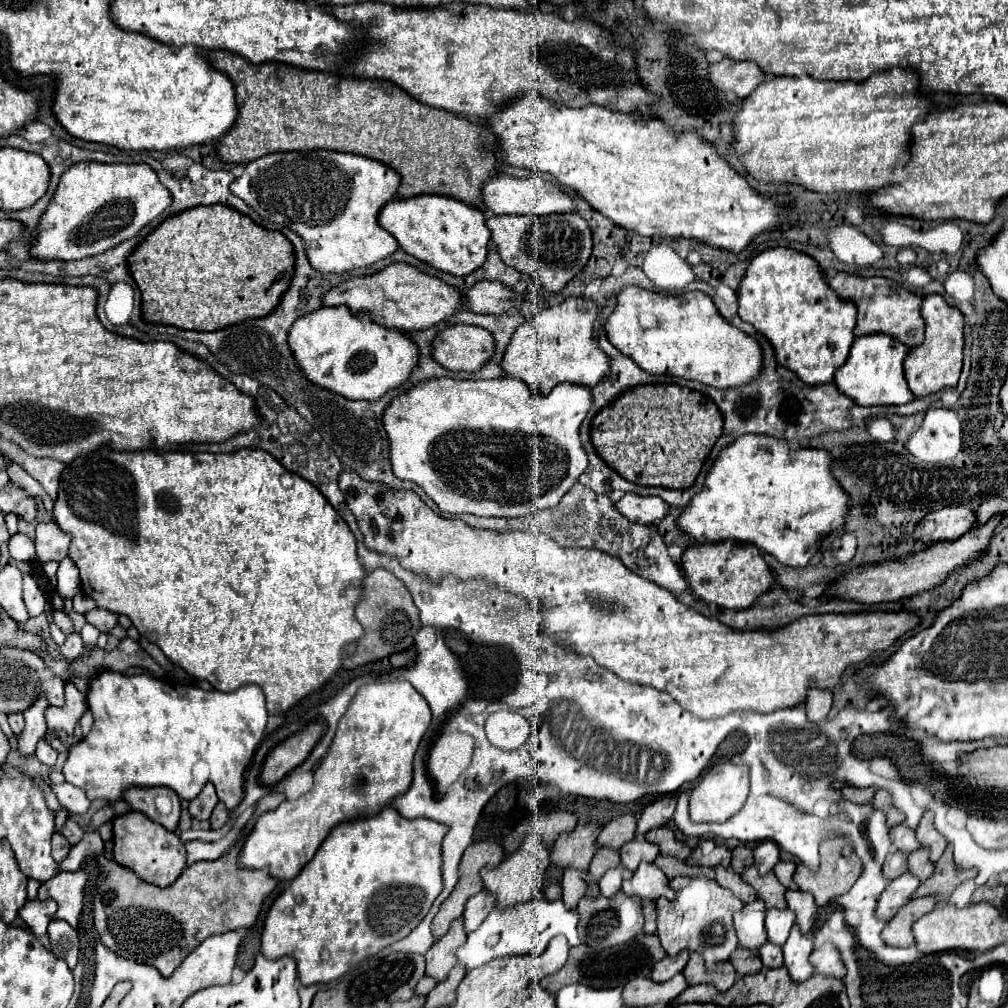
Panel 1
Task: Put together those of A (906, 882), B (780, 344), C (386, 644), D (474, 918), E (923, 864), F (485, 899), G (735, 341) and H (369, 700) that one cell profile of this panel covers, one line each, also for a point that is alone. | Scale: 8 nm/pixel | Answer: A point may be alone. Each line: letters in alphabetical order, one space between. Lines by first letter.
A
B
C
D F
E
G
H

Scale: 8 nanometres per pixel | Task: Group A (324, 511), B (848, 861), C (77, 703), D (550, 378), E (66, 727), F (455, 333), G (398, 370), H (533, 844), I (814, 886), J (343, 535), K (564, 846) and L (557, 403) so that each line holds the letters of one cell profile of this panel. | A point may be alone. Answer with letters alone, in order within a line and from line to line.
A J
B I
C E
D
F
G
H
K
L

